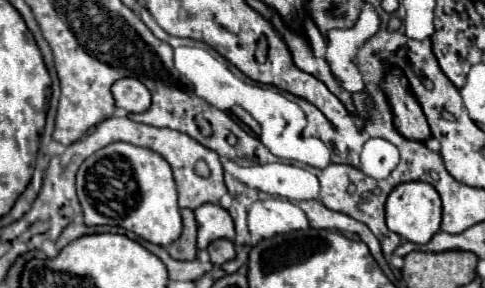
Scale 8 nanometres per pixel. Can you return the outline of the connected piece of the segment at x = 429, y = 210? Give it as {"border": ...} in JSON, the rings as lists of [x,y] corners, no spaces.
{"border":[[[405,182],[399,184],[387,198],[387,226],[391,232],[399,234],[401,238],[415,242],[415,244],[427,244],[437,232],[441,224],[441,200],[437,190],[427,182]]]}

